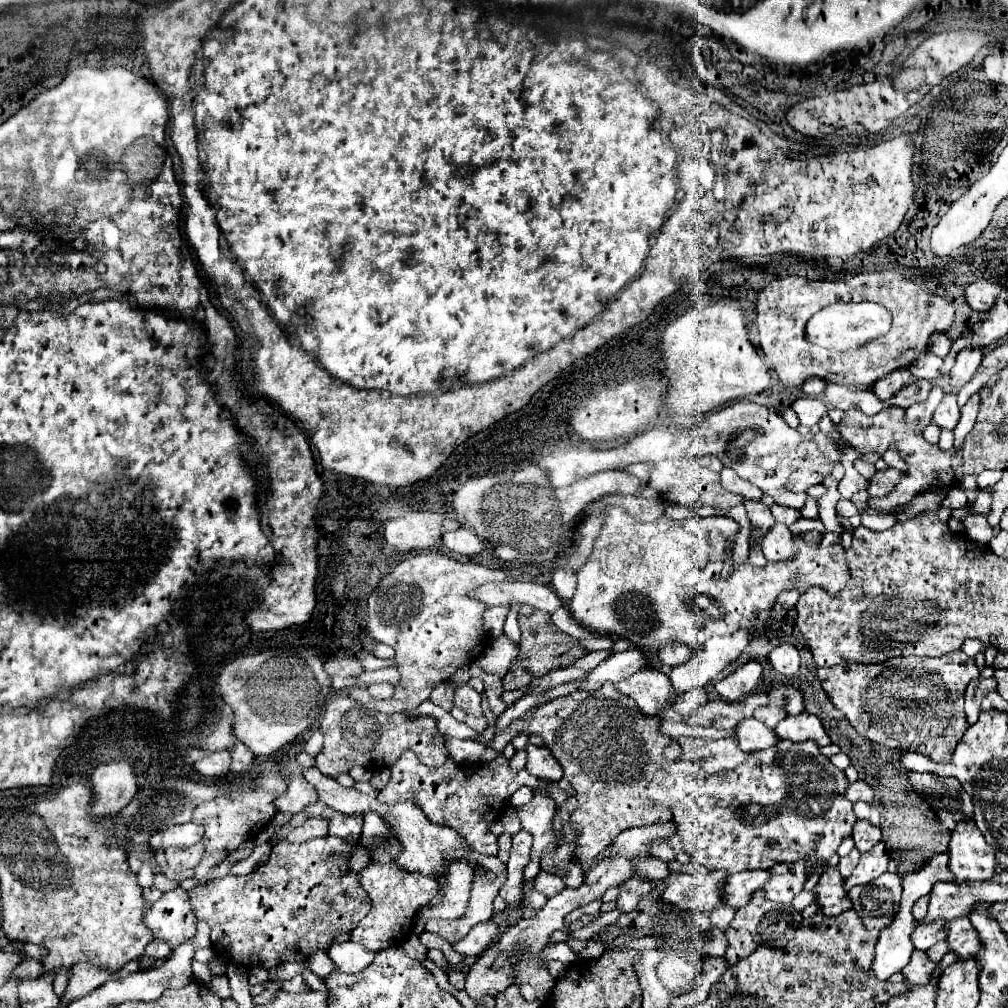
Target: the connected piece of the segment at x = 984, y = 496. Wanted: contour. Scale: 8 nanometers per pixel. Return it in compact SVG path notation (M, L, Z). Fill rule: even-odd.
M989 488L979 490L979 492L977 492L977 500L975 500L975 502L969 502L969 504L973 506L973 512L979 512L979 514L987 514L987 512L989 512L989 508L991 508L991 498L989 498L987 490L989 490Z

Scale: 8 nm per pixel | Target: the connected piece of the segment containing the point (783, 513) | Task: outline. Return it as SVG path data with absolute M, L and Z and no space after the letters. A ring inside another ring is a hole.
M773 504L773 506L771 506L771 514L773 514L773 518L775 518L777 522L783 522L783 524L787 524L787 526L791 526L791 524L799 518L799 512L797 512L797 510L791 510L791 508L779 506L779 504Z

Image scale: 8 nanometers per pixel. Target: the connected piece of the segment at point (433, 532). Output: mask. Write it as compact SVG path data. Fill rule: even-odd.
M409 512L401 518L385 520L385 542L399 552L423 550L441 542L443 514L437 512Z

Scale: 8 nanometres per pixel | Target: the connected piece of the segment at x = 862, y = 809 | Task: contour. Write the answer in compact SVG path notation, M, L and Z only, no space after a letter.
M857 802L855 804L855 814L861 818L861 820L869 820L871 824L879 826L877 818L879 818L879 812L875 808L875 804L865 804L865 802Z

